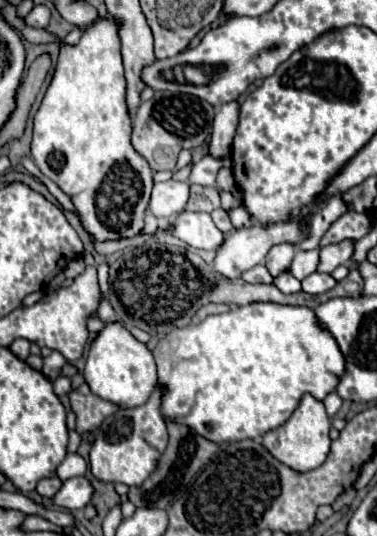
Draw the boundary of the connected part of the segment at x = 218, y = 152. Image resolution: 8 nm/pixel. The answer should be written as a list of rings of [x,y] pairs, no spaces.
[[[222,104],[214,116],[212,124],[212,138],[210,138],[210,156],[214,158],[228,158],[232,138],[238,126],[238,104]]]

